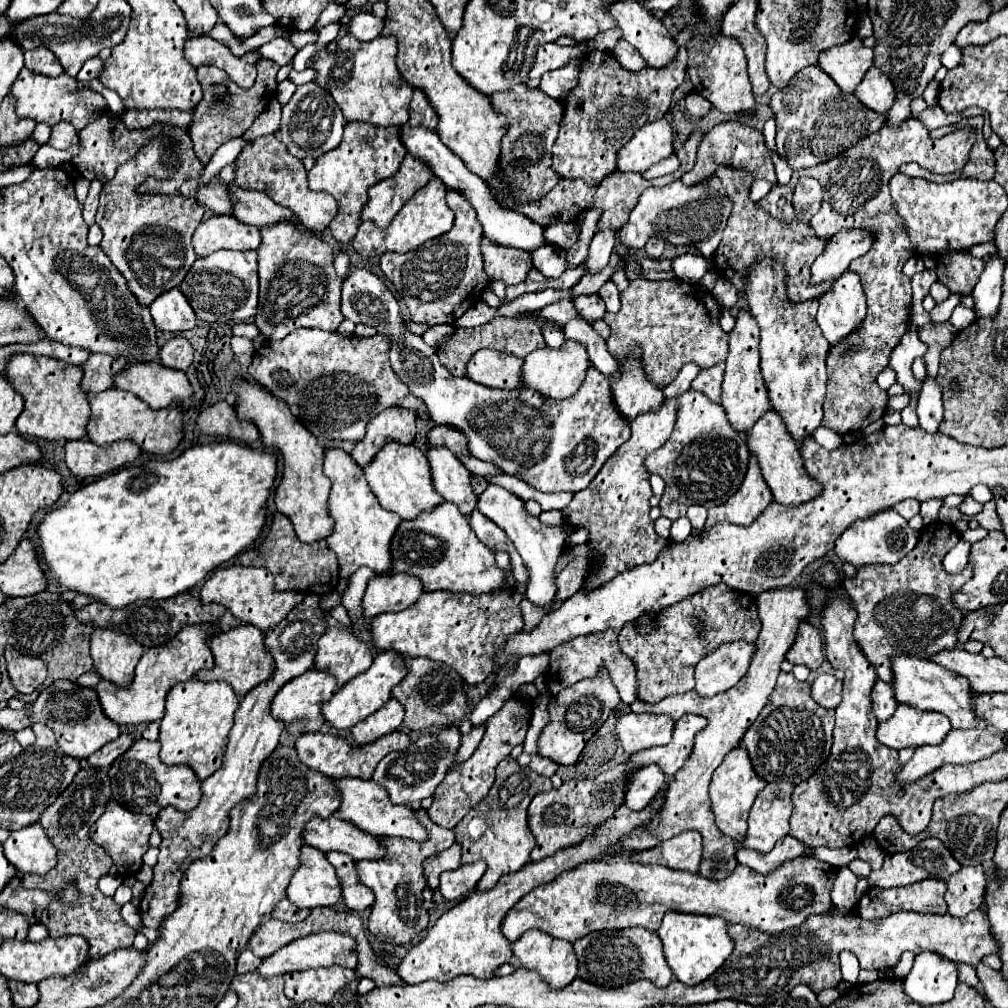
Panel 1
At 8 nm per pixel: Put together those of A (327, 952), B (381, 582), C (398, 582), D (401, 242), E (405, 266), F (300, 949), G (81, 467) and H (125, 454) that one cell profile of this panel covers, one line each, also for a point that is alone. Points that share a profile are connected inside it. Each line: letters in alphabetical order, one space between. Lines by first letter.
A F
B C
D
E
G H

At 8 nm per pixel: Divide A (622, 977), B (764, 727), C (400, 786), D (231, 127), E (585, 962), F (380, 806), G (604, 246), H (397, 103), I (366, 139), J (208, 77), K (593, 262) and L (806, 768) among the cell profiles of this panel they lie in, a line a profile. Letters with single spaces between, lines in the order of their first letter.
A E
B L
C
D J
F
G K
H
I

